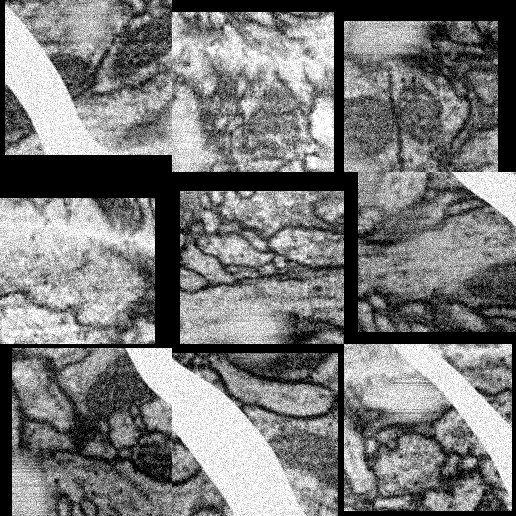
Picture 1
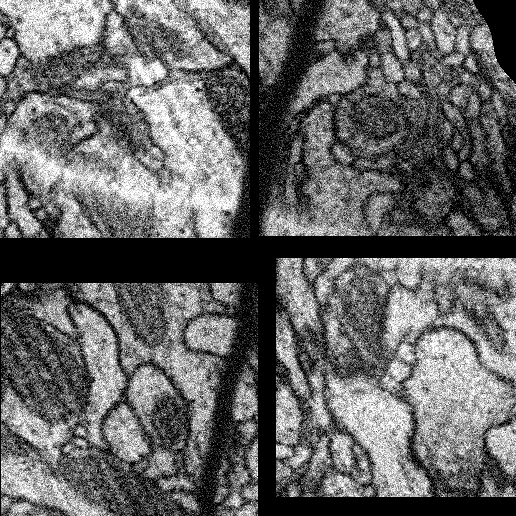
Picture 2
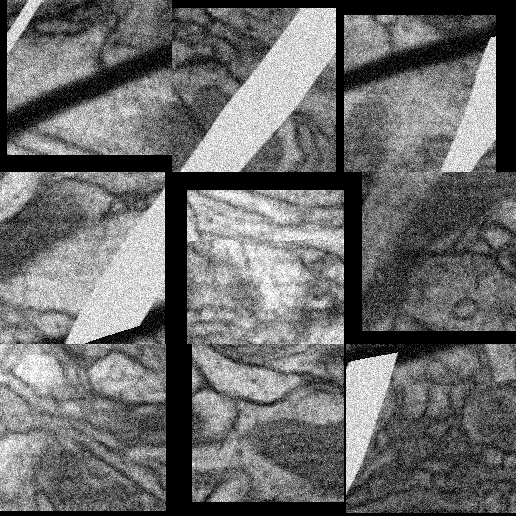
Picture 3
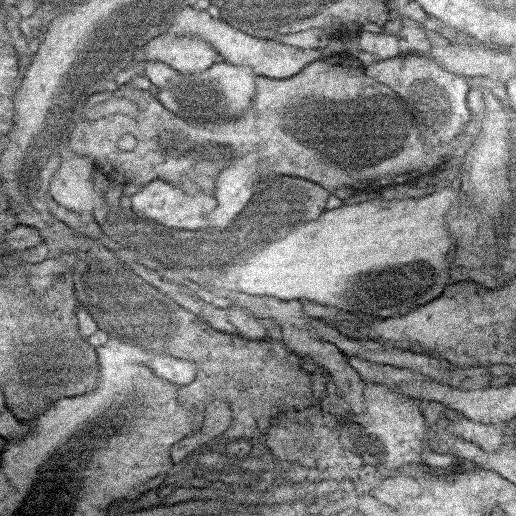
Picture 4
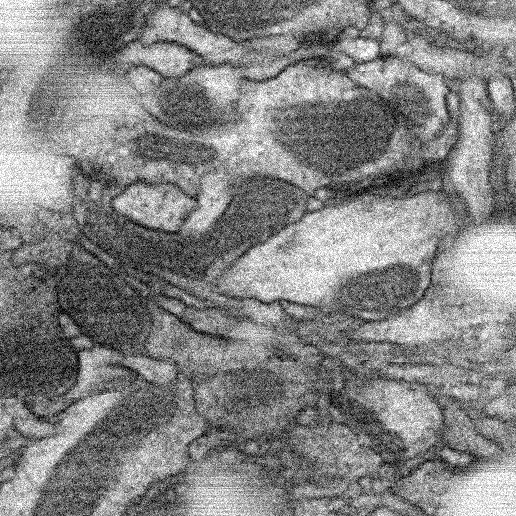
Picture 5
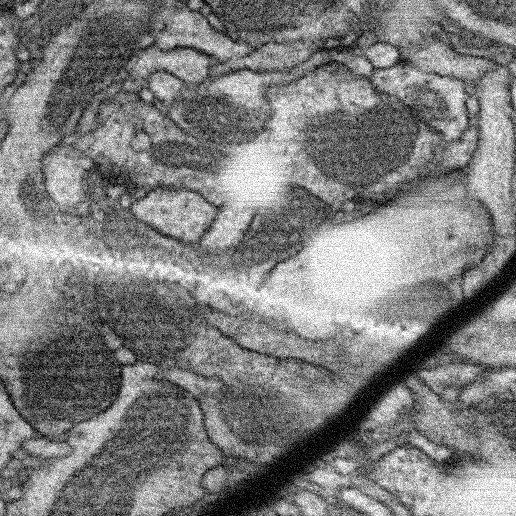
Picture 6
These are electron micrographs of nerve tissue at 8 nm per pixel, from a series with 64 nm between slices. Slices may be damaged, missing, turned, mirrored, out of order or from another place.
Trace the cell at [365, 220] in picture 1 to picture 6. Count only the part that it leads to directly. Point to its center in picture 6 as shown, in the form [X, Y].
[183, 214]

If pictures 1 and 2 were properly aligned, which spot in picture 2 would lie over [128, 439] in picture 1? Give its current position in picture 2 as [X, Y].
[164, 461]

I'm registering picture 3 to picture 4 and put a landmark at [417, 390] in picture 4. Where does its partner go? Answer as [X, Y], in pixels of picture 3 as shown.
[254, 229]

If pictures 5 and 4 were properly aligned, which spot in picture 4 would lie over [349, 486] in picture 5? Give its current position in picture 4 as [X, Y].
[330, 489]

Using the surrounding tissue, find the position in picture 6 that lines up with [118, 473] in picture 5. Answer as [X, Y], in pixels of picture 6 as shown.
[130, 500]

